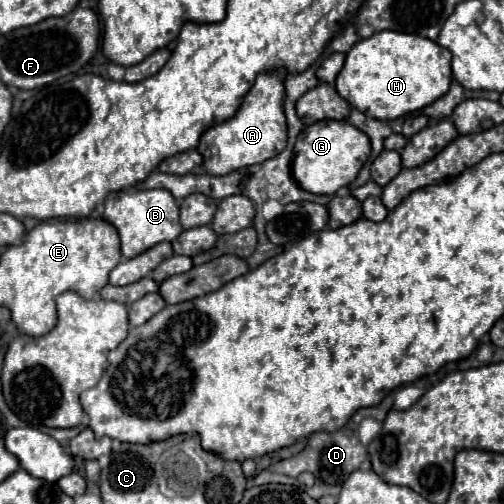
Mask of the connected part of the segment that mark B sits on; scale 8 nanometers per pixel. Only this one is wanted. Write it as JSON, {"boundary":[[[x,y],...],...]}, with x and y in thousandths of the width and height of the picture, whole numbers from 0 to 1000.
{"boundary":[[[325,373],[218,381],[206,397],[206,433],[234,456],[246,512],[266,512],[313,480],[341,480],[361,460],[353,437],[353,405],[345,389],[337,389],[337,381]]]}

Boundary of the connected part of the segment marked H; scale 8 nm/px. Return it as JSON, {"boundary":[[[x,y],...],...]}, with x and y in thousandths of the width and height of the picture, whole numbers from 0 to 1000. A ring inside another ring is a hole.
{"boundary":[[[758,60],[694,95],[683,135],[667,155],[667,179],[718,226],[746,238],[782,238],[857,206],[889,183],[897,163],[893,119],[897,107],[861,79],[829,67]]]}

